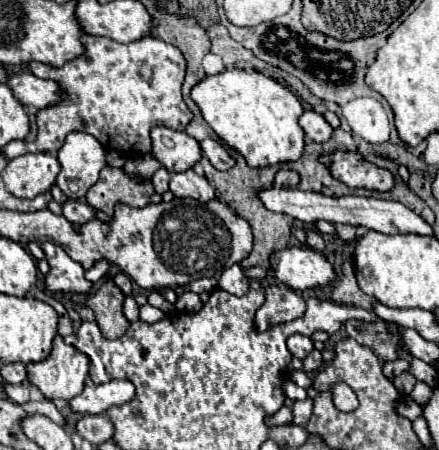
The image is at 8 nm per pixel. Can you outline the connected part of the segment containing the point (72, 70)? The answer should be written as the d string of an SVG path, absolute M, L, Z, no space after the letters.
M83 36L81 38L85 52L77 56L75 60L67 62L63 68L51 68L41 62L29 62L27 68L33 76L43 78L43 80L55 80L59 88L63 90L61 102L47 106L37 112L37 138L35 138L35 148L37 152L55 152L63 146L65 136L69 132L87 132L95 136L105 150L117 150L121 154L149 154L151 152L151 138L149 130L151 126L167 126L173 130L185 130L185 126L191 122L193 114L185 106L181 98L181 84L185 76L185 58L183 54L153 36L129 42L129 44L119 44L111 38L103 36Z

